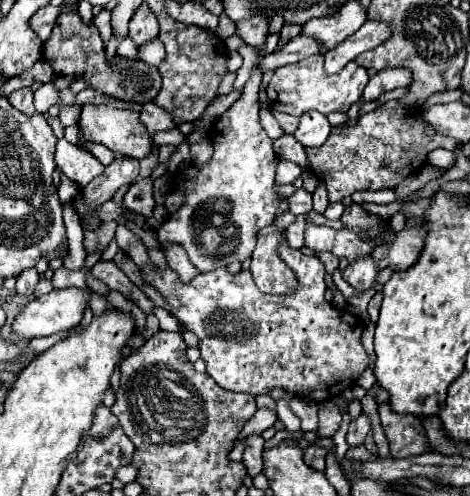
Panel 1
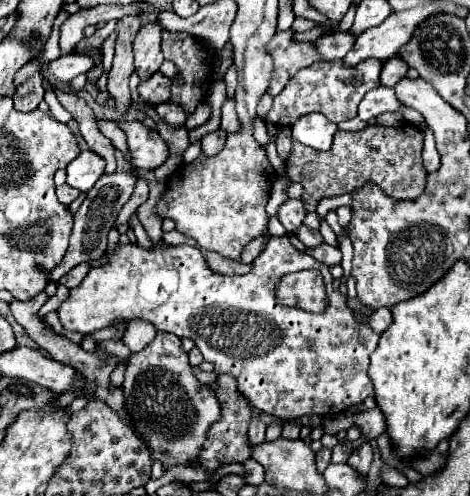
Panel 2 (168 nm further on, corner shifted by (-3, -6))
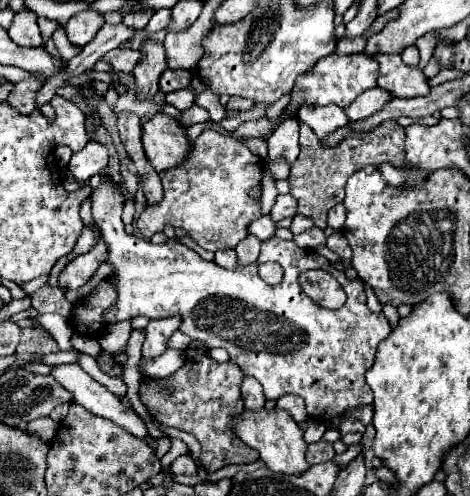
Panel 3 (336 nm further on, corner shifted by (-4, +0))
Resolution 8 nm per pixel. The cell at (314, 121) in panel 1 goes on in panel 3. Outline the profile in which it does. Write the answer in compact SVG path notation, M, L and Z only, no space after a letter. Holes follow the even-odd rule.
M302 105L296 117L300 123L306 123L320 141L324 141L328 135L332 135L340 127L346 127L350 121L344 109L340 109L338 105L324 105L324 107Z

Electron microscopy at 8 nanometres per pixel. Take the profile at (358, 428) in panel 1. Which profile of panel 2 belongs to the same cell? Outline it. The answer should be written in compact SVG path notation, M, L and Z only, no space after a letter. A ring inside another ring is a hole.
M363 443L363 445L355 451L355 455L351 455L351 457L349 457L347 465L351 465L359 475L363 475L363 477L365 477L365 475L369 473L371 459L373 459L373 449L371 449L371 445L369 445L369 443Z

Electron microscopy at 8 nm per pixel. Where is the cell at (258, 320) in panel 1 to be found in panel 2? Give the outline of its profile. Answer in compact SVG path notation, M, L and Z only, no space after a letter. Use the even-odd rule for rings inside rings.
M287 235L271 237L263 253L253 261L251 271L237 277L213 273L207 267L201 251L189 245L161 245L155 249L143 249L133 243L117 243L117 247L105 253L105 257L107 263L91 267L85 281L77 289L71 289L71 297L59 307L59 319L65 329L87 335L117 321L141 319L159 331L169 331L177 337L191 337L199 349L207 345L203 349L203 357L205 361L215 363L215 373L233 375L237 379L239 391L243 391L255 409L279 419L299 419L303 415L333 417L353 405L361 405L369 395L373 395L367 367L369 355L377 349L379 335L369 327L369 323L357 319L355 311L347 307L345 295L333 289L329 267L315 261L311 255L297 251ZM299 269L319 269L323 273L329 295L327 311L309 313L277 303L275 287L279 285L279 277Z

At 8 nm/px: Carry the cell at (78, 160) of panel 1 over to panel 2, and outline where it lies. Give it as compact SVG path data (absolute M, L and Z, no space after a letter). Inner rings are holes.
M81 151L79 157L67 165L67 183L79 191L89 191L103 171L103 157L95 155L93 151Z

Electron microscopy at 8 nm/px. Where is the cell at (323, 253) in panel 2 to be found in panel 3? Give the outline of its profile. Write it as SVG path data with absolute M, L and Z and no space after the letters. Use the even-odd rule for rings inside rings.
M316 227L316 229L308 229L308 231L300 233L300 235L296 235L296 237L294 237L294 243L296 243L298 247L302 247L302 249L314 251L316 247L320 247L320 245L326 243L326 235L324 235L322 229Z

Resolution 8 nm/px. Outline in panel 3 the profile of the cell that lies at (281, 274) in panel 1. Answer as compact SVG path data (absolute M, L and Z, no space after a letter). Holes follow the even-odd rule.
M310 269L300 275L302 291L320 307L324 309L340 309L346 301L346 293L342 291L340 283L322 269Z

